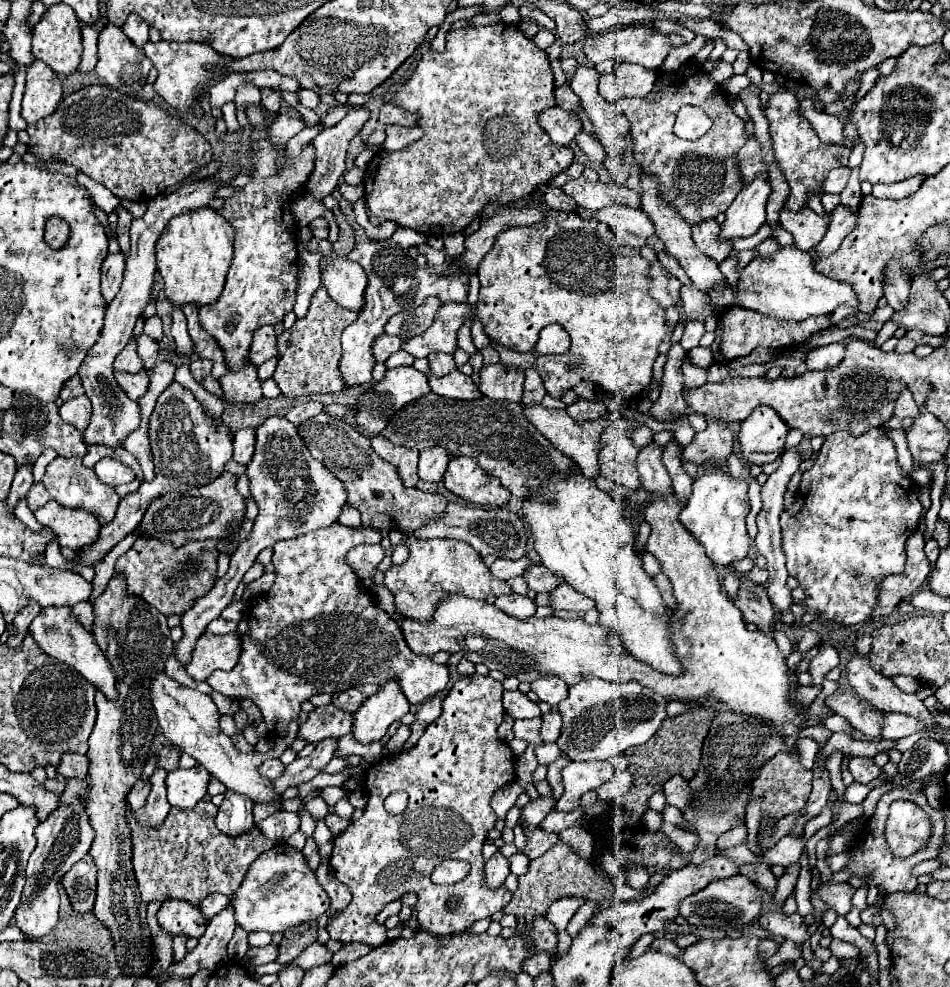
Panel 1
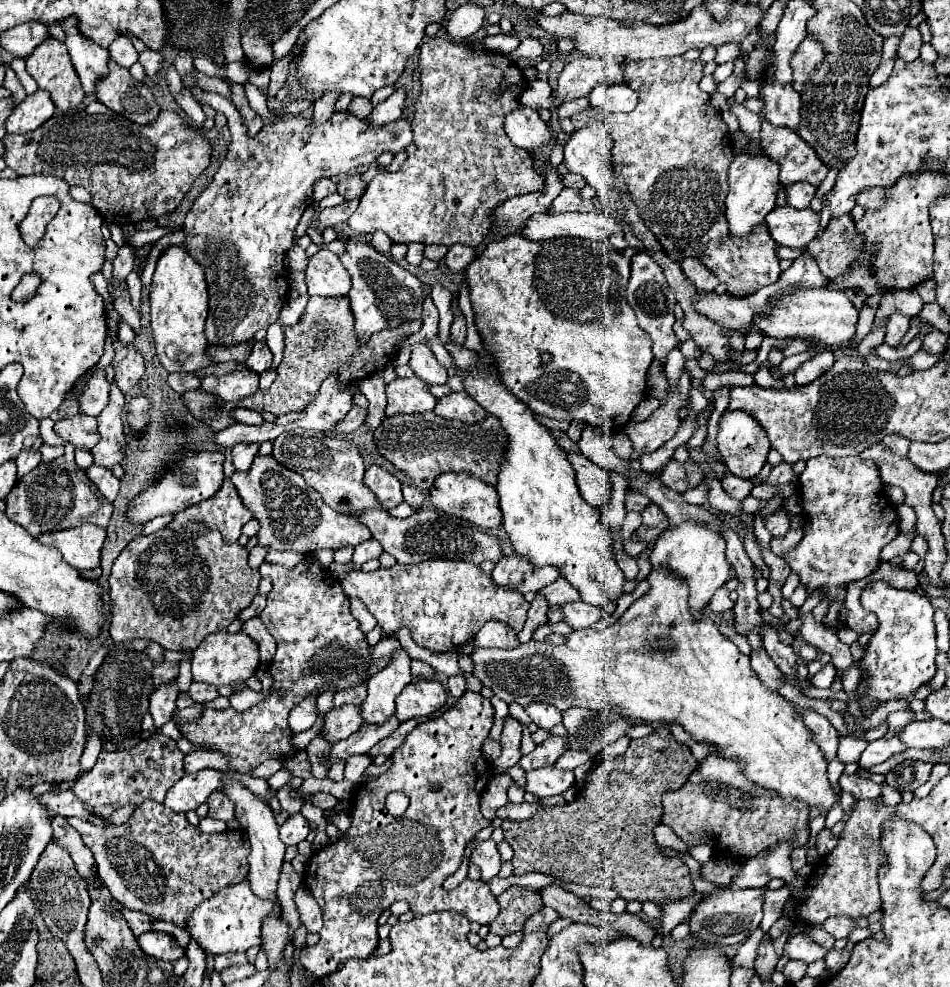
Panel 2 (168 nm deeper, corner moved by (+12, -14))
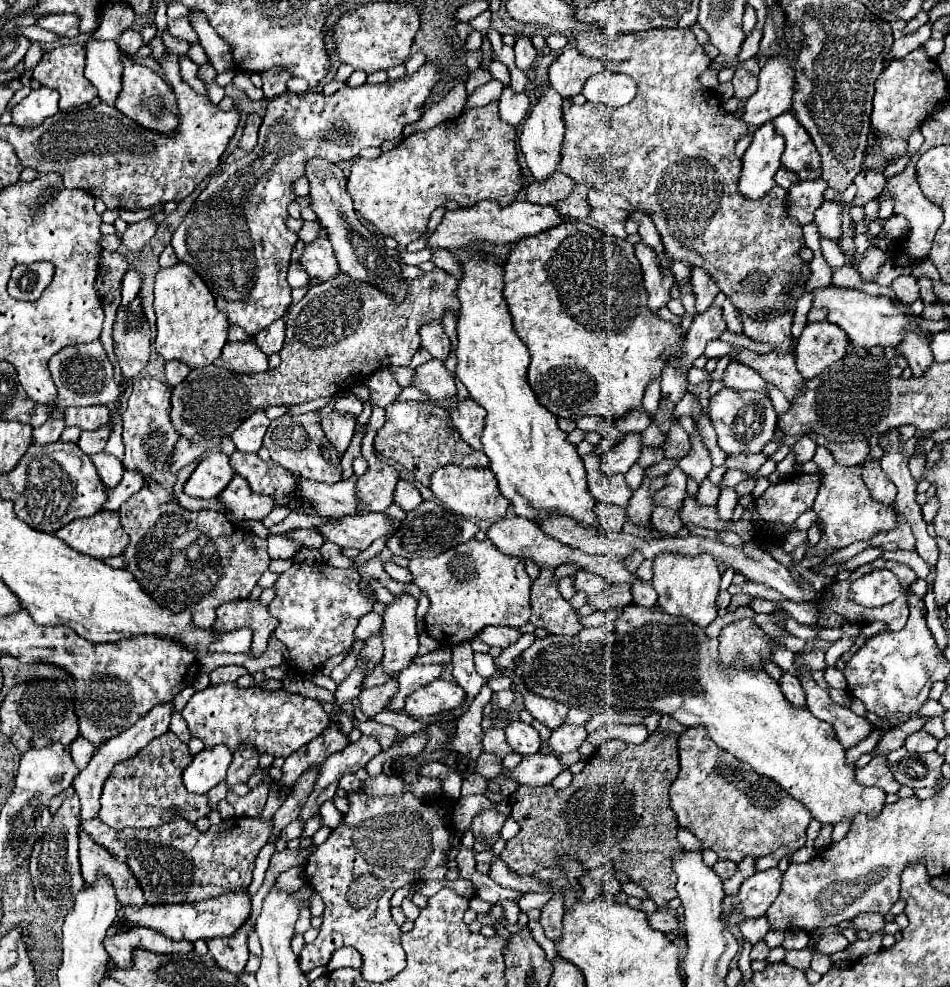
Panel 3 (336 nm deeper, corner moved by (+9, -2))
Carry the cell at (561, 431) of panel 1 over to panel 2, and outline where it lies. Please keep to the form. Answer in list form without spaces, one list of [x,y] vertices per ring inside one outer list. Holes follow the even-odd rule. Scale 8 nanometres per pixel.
[[[569,454],[569,462],[575,468],[583,500],[595,508],[607,508],[613,492],[607,472],[601,466],[595,466],[595,462],[585,458],[583,454]]]

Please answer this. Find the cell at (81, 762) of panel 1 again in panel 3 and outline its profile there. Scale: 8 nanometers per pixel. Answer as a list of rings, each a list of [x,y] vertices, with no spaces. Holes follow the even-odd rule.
[[[166,732],[148,746],[144,746],[134,758],[126,758],[126,762],[118,762],[106,778],[102,788],[102,808],[104,818],[112,828],[156,828],[172,818],[172,810],[178,810],[190,822],[196,822],[202,816],[208,816],[208,796],[198,796],[186,792],[182,786],[182,770],[190,764],[190,752],[184,742],[178,740],[174,732]]]

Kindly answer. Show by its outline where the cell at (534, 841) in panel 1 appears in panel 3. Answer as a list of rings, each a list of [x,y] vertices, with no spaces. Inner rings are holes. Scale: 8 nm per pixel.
[[[656,732],[650,734],[644,744],[610,740],[586,762],[568,788],[556,790],[552,784],[536,788],[520,786],[518,792],[510,796],[510,816],[520,824],[520,832],[508,840],[500,858],[518,874],[536,874],[542,868],[556,866],[562,856],[576,858],[588,870],[602,864],[614,864],[616,870],[626,872],[632,882],[640,884],[652,896],[656,906],[666,908],[666,902],[678,896],[672,864],[674,854],[678,854],[682,846],[676,838],[678,822],[676,814],[670,810],[668,798],[670,784],[678,776],[678,770],[678,734],[664,736],[662,732]]]

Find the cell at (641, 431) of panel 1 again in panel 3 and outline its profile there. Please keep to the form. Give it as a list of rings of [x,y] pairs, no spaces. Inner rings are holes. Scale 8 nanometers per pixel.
[[[637,463],[634,464],[630,470],[625,474],[625,479],[631,490],[636,490],[640,487],[645,470]]]

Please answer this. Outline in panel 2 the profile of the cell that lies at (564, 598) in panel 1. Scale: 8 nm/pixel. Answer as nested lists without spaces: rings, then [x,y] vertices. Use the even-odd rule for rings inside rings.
[[[569,602],[569,604],[563,604],[561,610],[565,614],[565,622],[577,630],[577,628],[589,628],[601,618],[611,616],[615,612],[615,604],[605,602],[603,606],[593,606],[585,602]]]

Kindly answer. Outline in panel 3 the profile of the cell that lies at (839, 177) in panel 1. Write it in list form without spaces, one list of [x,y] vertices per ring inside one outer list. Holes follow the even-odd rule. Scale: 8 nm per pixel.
[[[782,166],[782,168],[776,172],[776,178],[774,178],[774,180],[776,180],[778,186],[782,186],[784,190],[788,190],[788,186],[792,186],[794,182],[800,182],[800,176],[794,174],[792,170],[786,170],[786,168]]]

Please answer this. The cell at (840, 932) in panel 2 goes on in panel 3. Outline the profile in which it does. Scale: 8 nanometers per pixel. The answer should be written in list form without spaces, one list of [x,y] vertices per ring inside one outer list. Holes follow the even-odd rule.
[[[858,914],[858,918],[852,918],[850,922],[854,924],[856,930],[868,930],[872,934],[884,926],[884,916],[882,914]]]

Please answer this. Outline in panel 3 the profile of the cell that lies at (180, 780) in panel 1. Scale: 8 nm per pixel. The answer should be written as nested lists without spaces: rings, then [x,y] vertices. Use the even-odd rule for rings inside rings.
[[[214,746],[214,750],[202,750],[182,772],[182,782],[192,794],[206,794],[210,788],[226,778],[226,770],[232,762],[232,752],[226,746]]]

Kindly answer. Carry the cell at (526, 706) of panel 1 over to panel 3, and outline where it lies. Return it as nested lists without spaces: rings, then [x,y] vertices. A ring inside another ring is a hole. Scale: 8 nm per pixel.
[[[508,720],[504,726],[504,732],[506,732],[508,746],[522,756],[536,754],[542,746],[538,732],[530,724],[524,724],[520,720]]]

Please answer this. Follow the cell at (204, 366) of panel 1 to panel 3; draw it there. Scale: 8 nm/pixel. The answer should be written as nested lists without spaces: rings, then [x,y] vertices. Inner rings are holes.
[[[170,360],[170,362],[166,362],[164,370],[166,370],[166,378],[168,378],[170,386],[180,384],[180,382],[190,374],[190,368],[188,368],[186,364],[178,362],[178,360]]]

